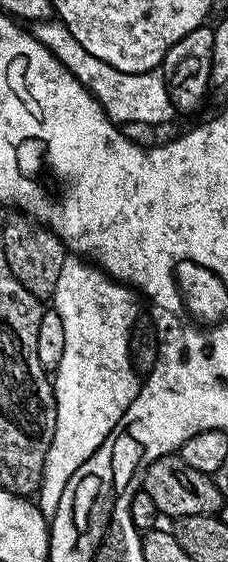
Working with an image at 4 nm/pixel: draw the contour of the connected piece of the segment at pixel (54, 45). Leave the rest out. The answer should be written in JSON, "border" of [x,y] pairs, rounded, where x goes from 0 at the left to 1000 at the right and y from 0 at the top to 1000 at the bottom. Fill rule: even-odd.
{"border":[[[254,36],[149,41],[145,59],[158,71],[197,77],[232,100],[430,178],[491,217],[509,221],[544,217],[706,221],[754,215],[759,190],[741,178],[732,151],[715,146],[711,130],[570,132],[531,128],[513,121],[461,114],[461,107],[425,107],[425,100],[390,100],[390,93],[373,93],[373,85],[355,85],[355,78],[338,78],[338,71],[320,71],[320,57],[303,57],[294,44]]]}

